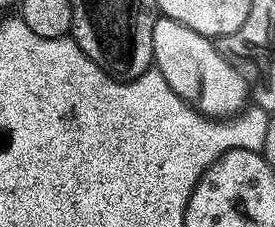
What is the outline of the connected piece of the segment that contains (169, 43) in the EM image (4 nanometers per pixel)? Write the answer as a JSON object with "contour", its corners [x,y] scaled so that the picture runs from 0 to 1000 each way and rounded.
{"contour":[[[567,70],[556,101],[560,300],[673,436],[698,480],[720,480],[745,515],[807,524],[844,511],[902,458],[905,414],[884,335],[796,238],[796,203],[771,167],[702,137],[673,101],[625,75]]]}

